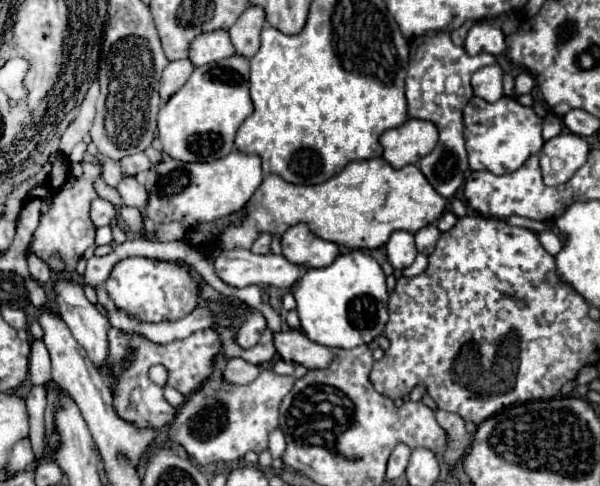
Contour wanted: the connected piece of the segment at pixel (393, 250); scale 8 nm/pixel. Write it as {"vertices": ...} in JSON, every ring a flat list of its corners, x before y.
{"vertices":[[394,232,386,244,386,252,388,252,388,260,394,268,406,268,414,262,418,250,414,244,414,234,410,232]]}

